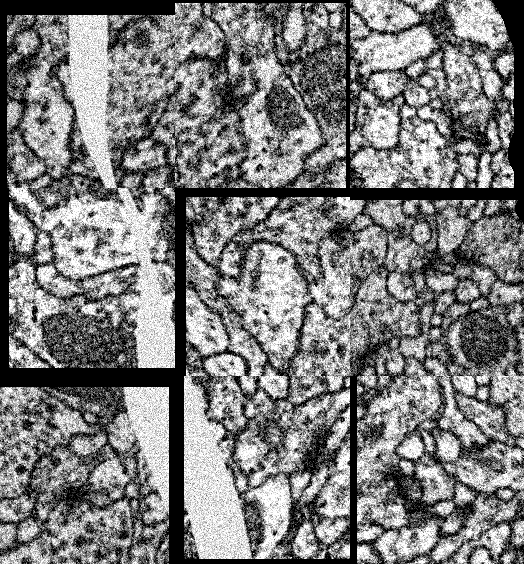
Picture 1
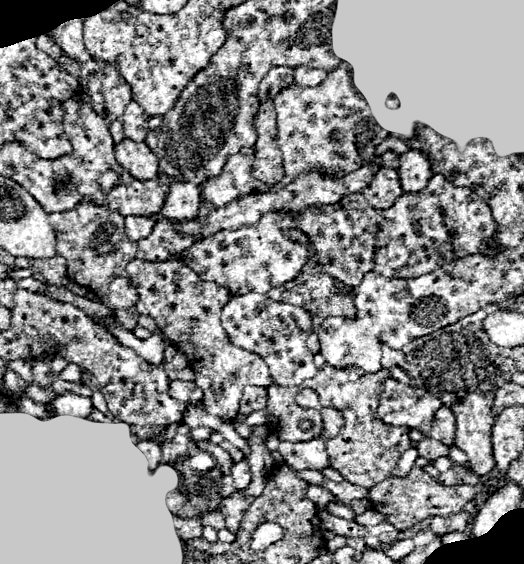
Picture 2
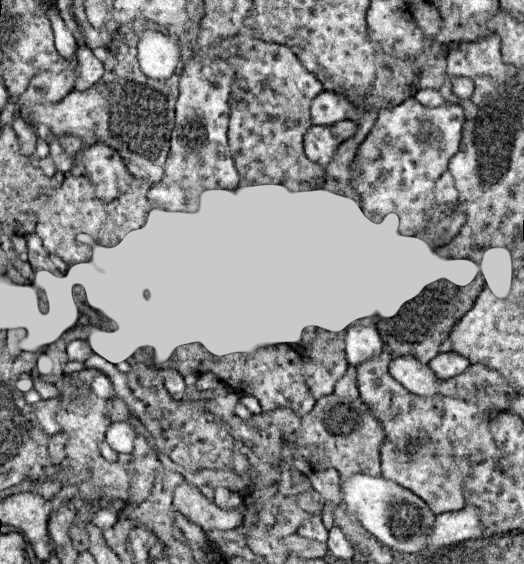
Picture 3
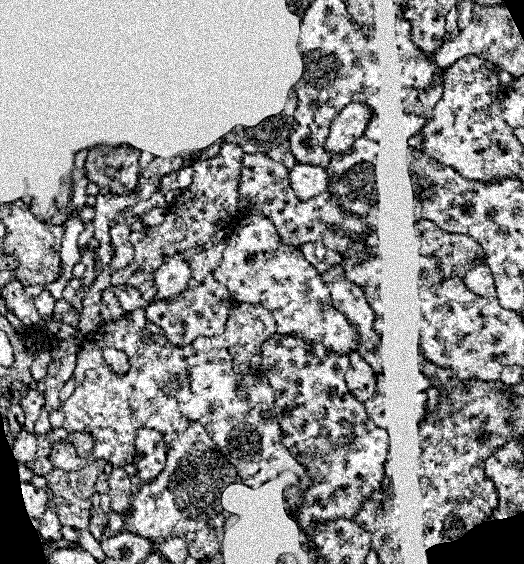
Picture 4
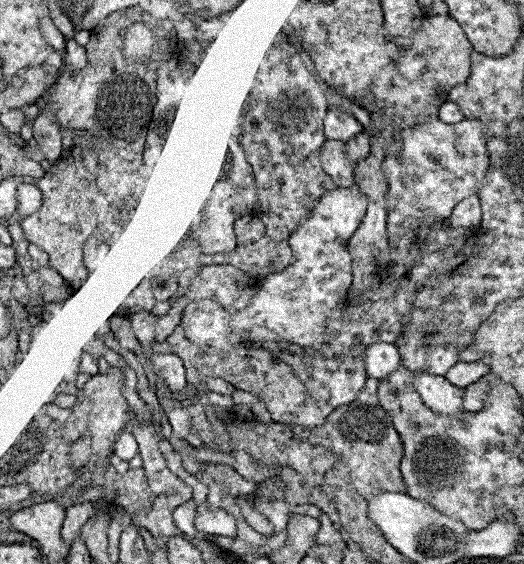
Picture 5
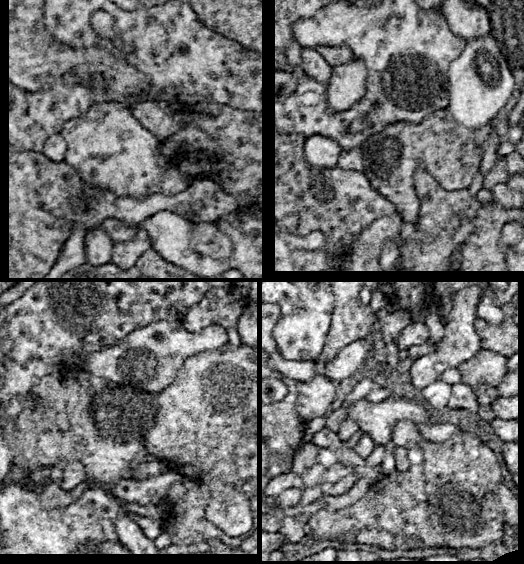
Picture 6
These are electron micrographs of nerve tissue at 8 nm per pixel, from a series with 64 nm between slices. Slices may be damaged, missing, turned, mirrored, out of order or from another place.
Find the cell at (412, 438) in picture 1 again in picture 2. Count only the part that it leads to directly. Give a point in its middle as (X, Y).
(72, 374)

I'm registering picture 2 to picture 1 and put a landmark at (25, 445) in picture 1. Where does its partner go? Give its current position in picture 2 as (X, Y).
(135, 55)

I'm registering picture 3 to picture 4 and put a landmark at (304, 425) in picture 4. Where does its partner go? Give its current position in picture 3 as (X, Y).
(248, 131)

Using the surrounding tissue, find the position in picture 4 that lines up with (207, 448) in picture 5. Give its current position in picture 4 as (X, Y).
(120, 163)

